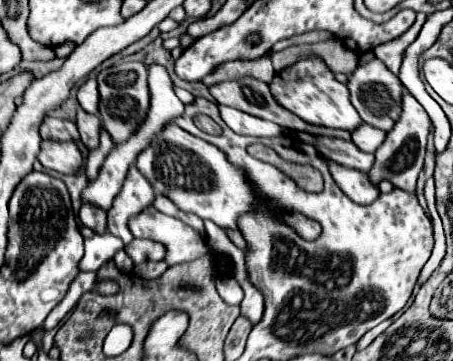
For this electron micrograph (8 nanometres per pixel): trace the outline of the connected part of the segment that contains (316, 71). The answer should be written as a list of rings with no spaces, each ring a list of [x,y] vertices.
[[[314,58],[314,60],[316,62],[296,62],[290,68],[284,68],[282,72],[278,72],[270,82],[270,92],[274,100],[282,108],[294,112],[298,118],[302,118],[308,124],[354,132],[362,124],[362,118],[350,104],[346,84],[340,84],[334,78],[334,72],[330,72],[326,62],[322,62],[320,58]]]

